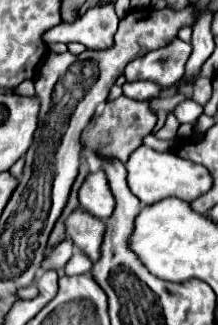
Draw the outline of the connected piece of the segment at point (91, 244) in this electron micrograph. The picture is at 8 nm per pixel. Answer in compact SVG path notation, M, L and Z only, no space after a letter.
M77 208L65 218L65 234L73 240L73 244L83 254L89 256L91 262L97 262L101 238L105 234L105 222L103 220Z

